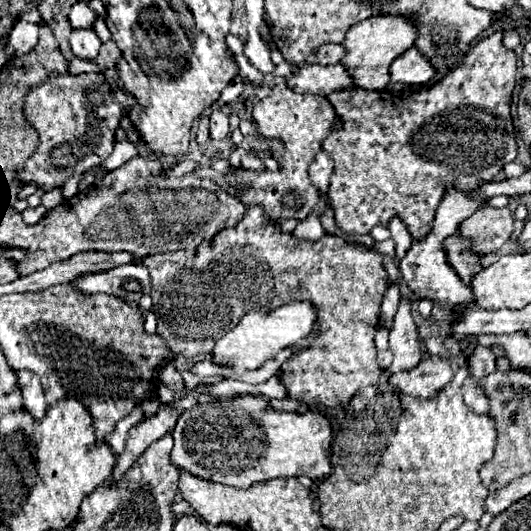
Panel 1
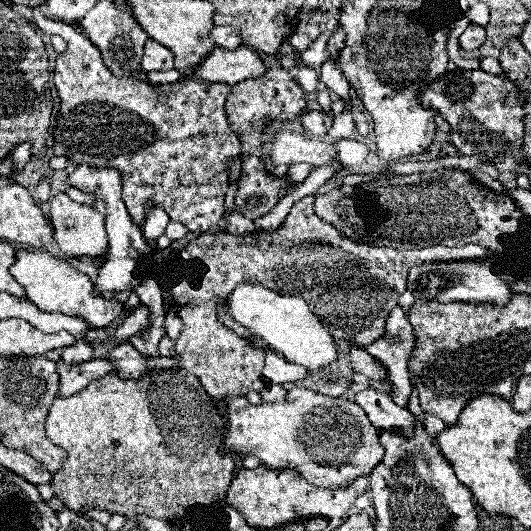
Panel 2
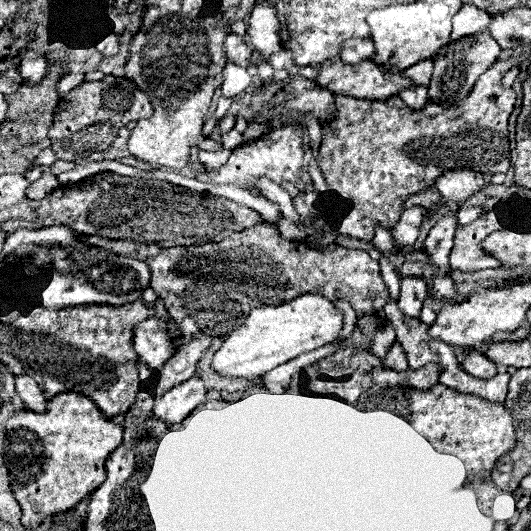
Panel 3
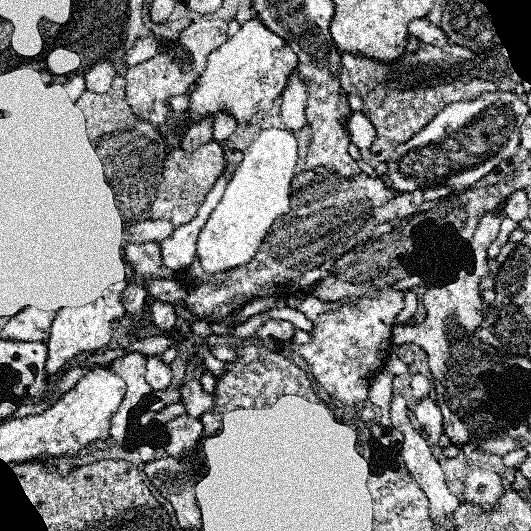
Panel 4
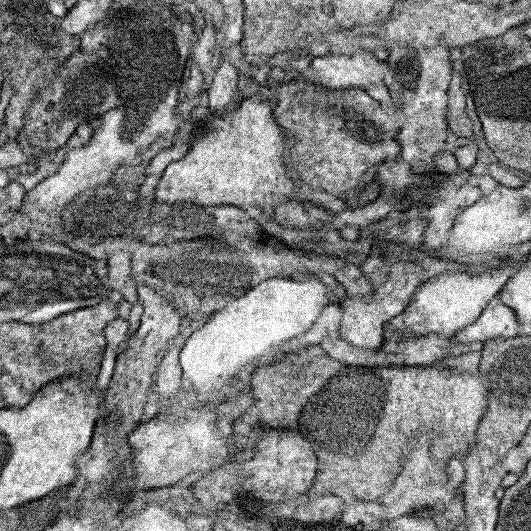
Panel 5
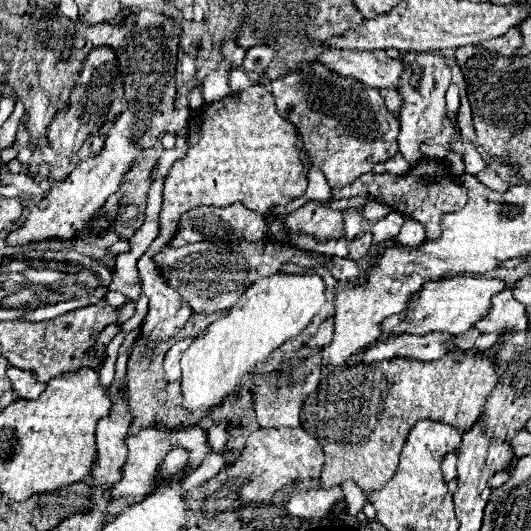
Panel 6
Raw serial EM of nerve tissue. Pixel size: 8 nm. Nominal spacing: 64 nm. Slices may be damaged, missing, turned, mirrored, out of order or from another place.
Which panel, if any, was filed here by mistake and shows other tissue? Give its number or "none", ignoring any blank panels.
none

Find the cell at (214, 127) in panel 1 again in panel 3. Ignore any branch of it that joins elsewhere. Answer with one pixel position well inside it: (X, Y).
(232, 139)

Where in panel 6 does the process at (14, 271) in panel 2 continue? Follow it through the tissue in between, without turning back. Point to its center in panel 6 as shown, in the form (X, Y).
(449, 305)

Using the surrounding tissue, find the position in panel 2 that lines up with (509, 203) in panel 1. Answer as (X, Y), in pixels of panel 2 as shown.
(54, 194)

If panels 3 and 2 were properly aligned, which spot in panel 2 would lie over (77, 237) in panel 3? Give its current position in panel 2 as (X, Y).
(479, 247)

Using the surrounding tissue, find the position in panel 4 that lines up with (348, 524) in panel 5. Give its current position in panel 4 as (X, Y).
(78, 75)

